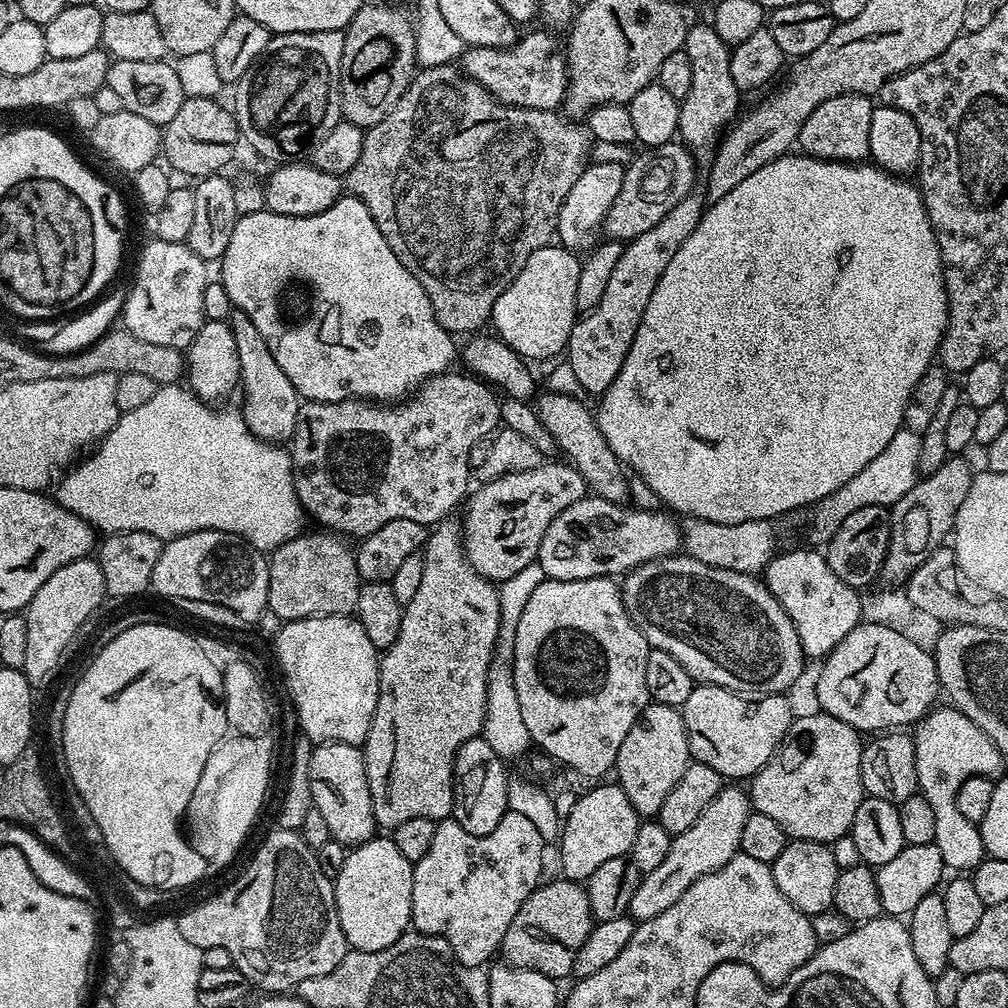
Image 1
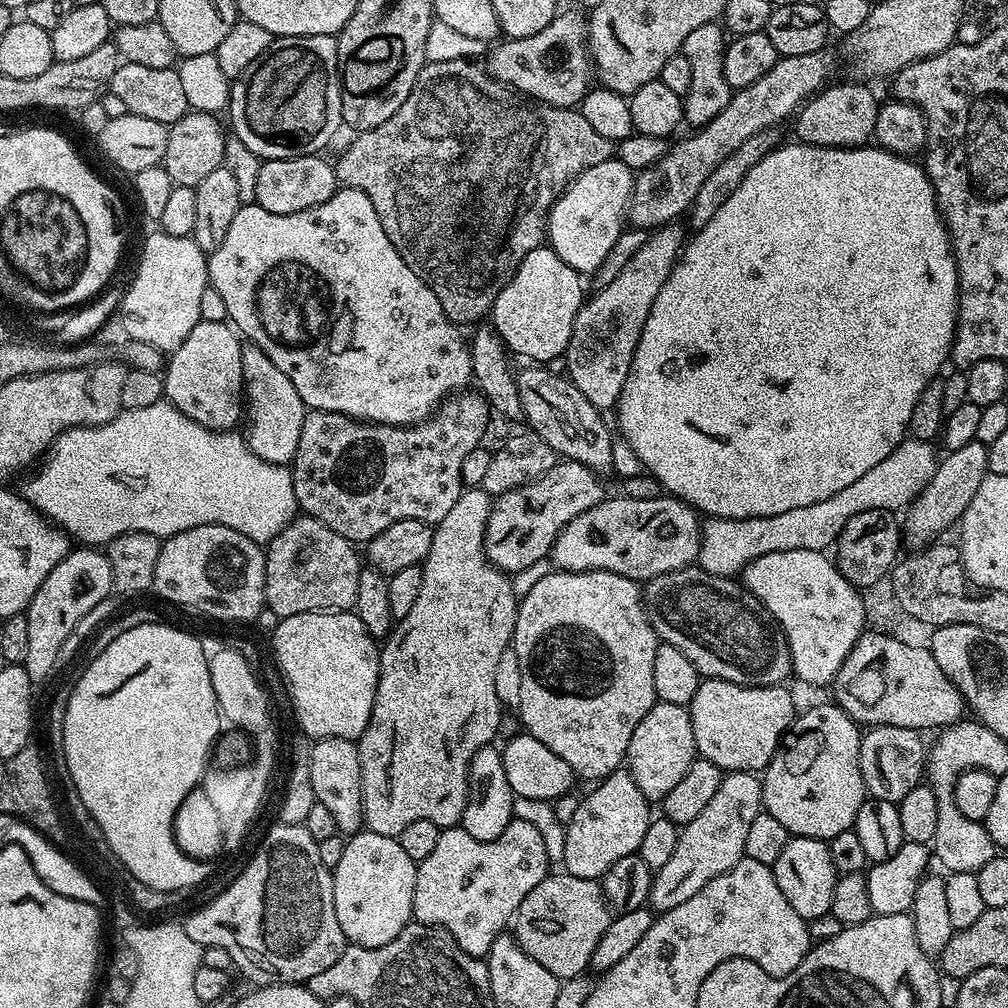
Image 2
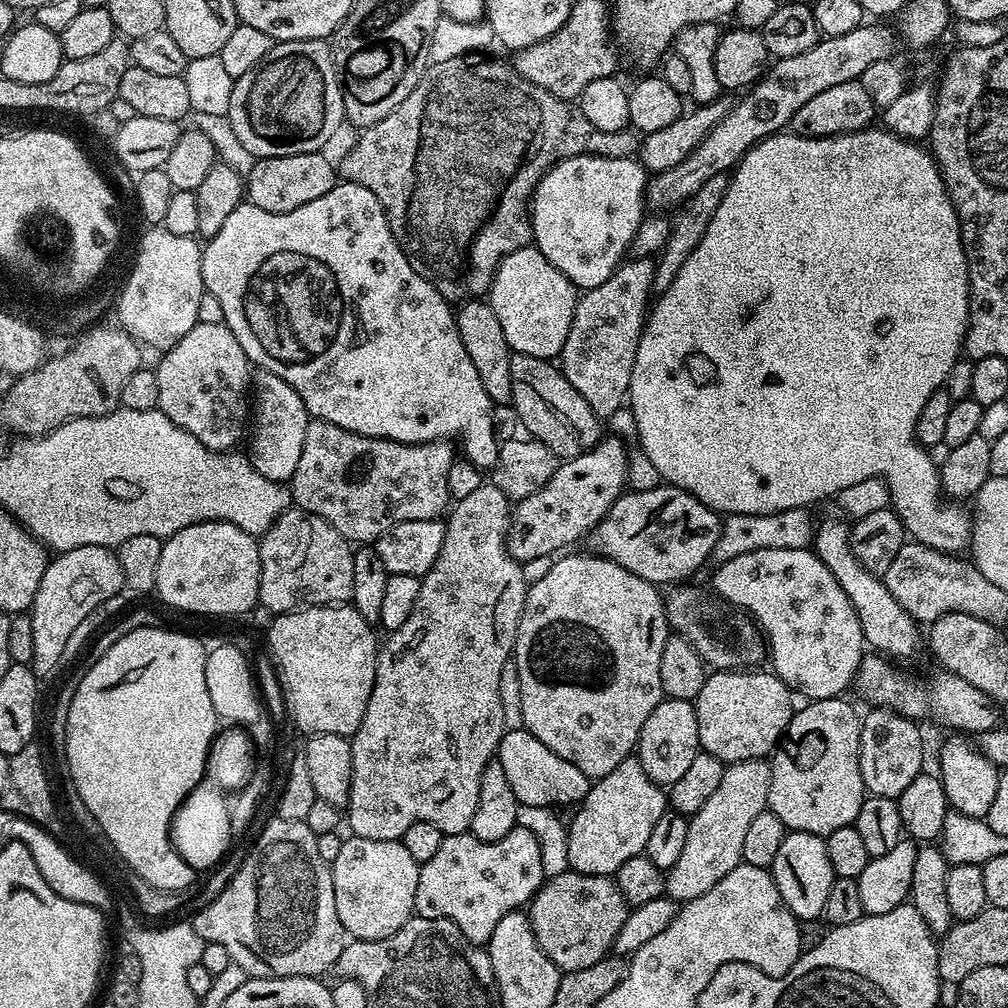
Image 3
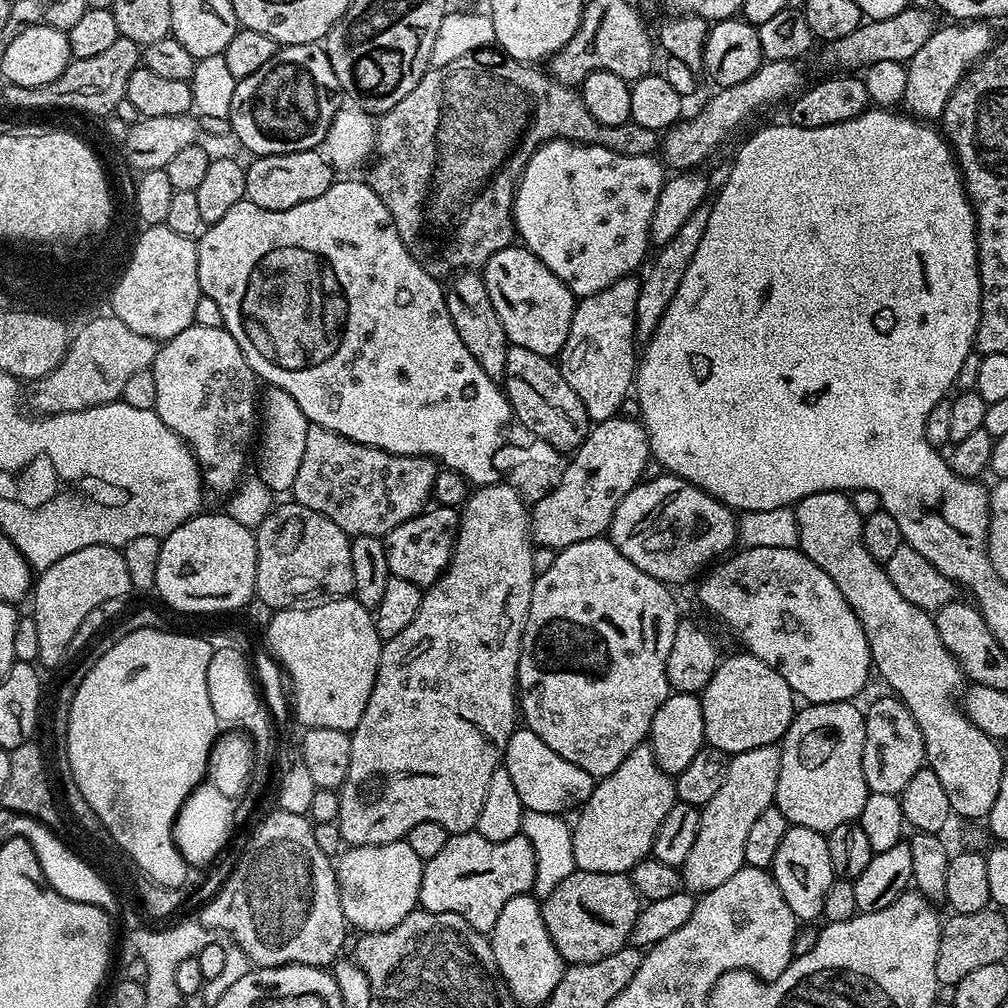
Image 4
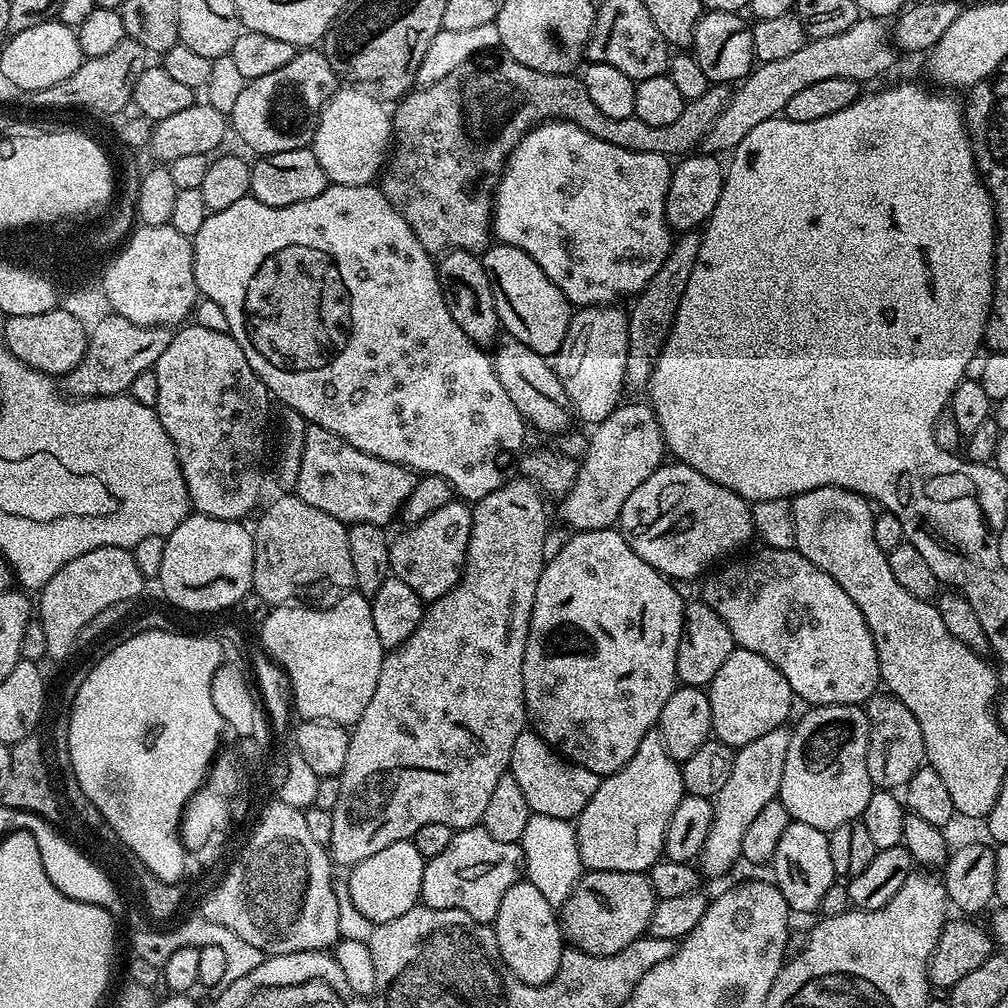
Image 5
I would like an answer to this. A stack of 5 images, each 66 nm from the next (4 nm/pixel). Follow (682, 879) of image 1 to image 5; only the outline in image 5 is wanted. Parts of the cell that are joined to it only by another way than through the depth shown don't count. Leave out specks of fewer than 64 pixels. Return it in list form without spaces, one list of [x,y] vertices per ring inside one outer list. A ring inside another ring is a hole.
[[[787,727],[775,728],[770,730],[770,734],[762,734],[762,738],[754,738],[754,742],[735,749],[734,770],[730,770],[726,786],[722,786],[712,800],[710,834],[706,834],[706,842],[698,857],[699,871],[705,877],[726,875],[735,866],[736,860],[741,859],[742,838],[750,822],[754,822],[766,802],[780,795],[782,770],[786,770],[788,765],[791,737],[792,732]]]

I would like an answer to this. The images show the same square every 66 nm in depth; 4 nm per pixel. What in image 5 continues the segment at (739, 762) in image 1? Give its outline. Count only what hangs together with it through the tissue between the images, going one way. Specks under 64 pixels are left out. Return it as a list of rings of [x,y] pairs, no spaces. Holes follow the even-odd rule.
[[[733,647],[730,658],[722,662],[706,691],[710,698],[712,736],[734,750],[789,723],[788,715],[794,703],[790,682],[786,682],[784,675],[754,650]]]

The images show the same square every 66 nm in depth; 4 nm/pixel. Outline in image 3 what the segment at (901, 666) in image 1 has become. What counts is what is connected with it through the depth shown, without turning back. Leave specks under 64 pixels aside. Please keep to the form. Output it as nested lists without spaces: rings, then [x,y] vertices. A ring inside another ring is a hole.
[[[868,654],[861,660],[854,684],[857,689],[860,687],[860,692],[869,700],[869,705],[891,708],[892,711],[917,722],[937,720],[938,723],[952,728],[948,730],[955,730],[960,734],[990,732],[997,727],[996,705],[986,694],[982,694],[982,690],[970,686],[970,682],[958,678],[953,672],[943,670],[936,670],[929,680],[923,680],[920,676],[899,672],[892,664],[895,663],[891,659],[879,654]]]

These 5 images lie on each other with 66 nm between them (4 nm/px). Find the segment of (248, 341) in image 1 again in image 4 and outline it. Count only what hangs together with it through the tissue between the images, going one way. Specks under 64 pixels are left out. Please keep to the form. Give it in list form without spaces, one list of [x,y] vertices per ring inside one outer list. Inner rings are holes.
[[[265,387],[262,399],[258,404],[258,448],[260,444],[260,457],[256,460],[258,479],[274,494],[291,493],[294,478],[298,474],[298,466],[302,466],[302,454],[306,451],[306,430],[310,421],[306,414],[286,390]]]

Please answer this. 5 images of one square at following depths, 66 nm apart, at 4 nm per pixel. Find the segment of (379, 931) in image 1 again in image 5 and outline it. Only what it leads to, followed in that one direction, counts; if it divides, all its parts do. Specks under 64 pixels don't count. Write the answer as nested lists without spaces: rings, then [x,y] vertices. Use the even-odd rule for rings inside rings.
[[[411,840],[394,842],[378,854],[370,854],[362,862],[351,865],[346,881],[350,900],[366,918],[370,918],[373,925],[390,922],[394,918],[402,918],[406,910],[417,907],[421,903],[420,891],[422,890],[422,874],[426,861],[422,854],[413,846]]]

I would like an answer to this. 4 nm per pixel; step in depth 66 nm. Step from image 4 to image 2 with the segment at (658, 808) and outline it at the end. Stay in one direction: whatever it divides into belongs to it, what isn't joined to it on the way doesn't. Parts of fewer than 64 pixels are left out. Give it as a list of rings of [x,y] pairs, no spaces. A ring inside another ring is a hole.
[[[626,770],[611,772],[580,800],[580,805],[566,820],[566,850],[562,861],[563,871],[574,878],[600,880],[618,862],[618,858],[635,856],[642,846],[646,826],[654,818],[648,813],[650,802],[638,790],[638,782]]]

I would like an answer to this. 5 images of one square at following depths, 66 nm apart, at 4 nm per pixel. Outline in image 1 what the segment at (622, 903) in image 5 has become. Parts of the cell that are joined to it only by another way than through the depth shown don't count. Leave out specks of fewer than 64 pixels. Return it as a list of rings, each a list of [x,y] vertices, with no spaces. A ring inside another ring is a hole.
[[[563,878],[552,880],[549,884],[544,882],[532,891],[526,902],[522,902],[522,910],[514,914],[514,922],[510,922],[510,930],[506,930],[506,938],[500,943],[500,952],[503,959],[514,967],[538,970],[538,974],[546,974],[552,980],[560,982],[563,981],[563,976],[572,976],[574,958],[578,958],[578,950],[582,950],[582,942],[586,942],[593,923],[590,898],[583,883]]]

